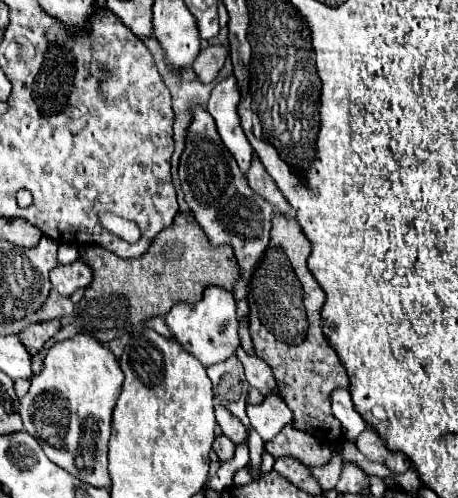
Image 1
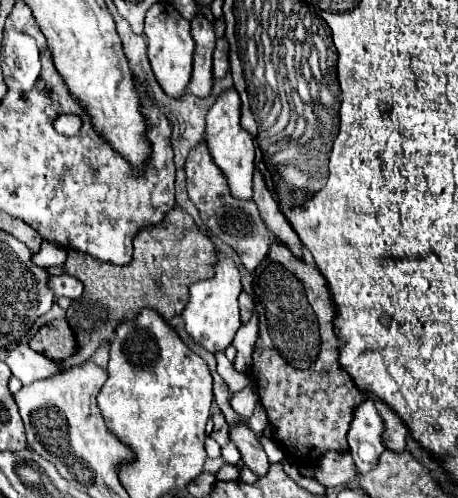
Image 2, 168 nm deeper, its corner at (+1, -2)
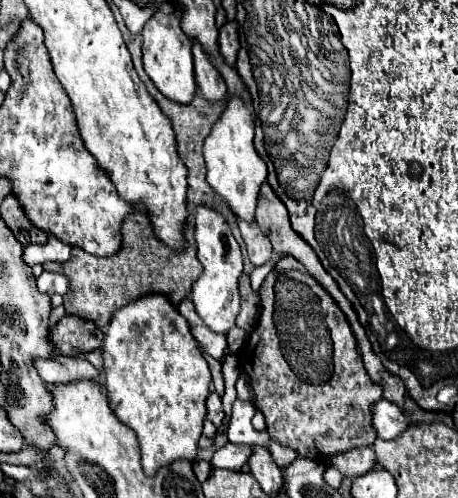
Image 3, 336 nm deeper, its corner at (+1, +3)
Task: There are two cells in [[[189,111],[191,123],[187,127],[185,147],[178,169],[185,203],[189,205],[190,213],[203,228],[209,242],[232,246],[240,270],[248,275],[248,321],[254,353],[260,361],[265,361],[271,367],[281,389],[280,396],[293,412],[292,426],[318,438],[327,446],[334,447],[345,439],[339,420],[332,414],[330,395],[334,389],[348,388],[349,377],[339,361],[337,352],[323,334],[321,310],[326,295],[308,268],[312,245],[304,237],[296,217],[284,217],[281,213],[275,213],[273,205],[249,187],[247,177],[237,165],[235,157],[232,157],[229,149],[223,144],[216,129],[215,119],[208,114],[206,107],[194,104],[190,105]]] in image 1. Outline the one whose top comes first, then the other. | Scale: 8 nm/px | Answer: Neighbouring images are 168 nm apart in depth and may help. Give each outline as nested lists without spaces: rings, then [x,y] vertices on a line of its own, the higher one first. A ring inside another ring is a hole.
[[[190,105],[191,123],[187,127],[185,147],[179,160],[179,180],[185,203],[196,218],[209,242],[233,247],[243,274],[255,271],[270,241],[273,205],[249,187],[247,177],[235,157],[223,144],[215,119],[203,105]]]
[[[275,213],[272,218],[270,241],[266,252],[257,264],[255,271],[247,278],[250,308],[249,333],[255,355],[260,358],[260,361],[265,361],[271,367],[277,385],[281,389],[280,396],[293,412],[292,426],[296,430],[303,430],[303,432],[318,438],[327,446],[334,447],[345,439],[339,420],[332,414],[330,395],[334,389],[348,388],[349,377],[339,361],[337,352],[330,346],[323,334],[321,310],[326,295],[308,268],[311,249],[312,245],[304,237],[303,229],[300,229],[296,217],[284,217],[281,213]]]

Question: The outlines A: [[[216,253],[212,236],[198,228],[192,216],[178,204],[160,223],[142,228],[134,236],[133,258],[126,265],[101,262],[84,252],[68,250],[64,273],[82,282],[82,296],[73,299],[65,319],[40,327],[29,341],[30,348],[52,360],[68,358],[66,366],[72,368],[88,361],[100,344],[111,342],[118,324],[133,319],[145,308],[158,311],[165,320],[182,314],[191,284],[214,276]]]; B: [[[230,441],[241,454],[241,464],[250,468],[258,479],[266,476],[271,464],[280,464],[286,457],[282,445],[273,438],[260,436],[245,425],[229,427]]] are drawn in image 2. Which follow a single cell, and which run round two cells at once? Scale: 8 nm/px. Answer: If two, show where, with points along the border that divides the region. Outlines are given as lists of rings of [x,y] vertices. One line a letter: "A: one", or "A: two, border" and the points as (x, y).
A: two, border (65, 318), (78, 345), (77, 350), (68, 358)
B: two, border (259, 436), (258, 439), (263, 446), (265, 455), (271, 463)

